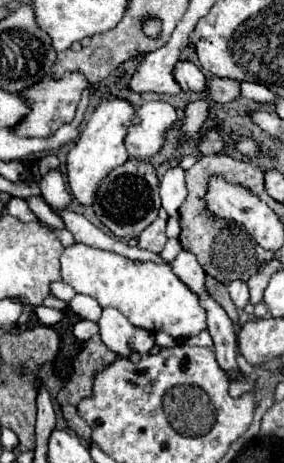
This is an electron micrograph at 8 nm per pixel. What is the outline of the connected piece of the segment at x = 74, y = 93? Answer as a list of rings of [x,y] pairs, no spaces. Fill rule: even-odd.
[[[65,72],[61,78],[53,78],[51,74],[45,74],[41,82],[35,82],[33,86],[27,86],[25,90],[19,90],[17,96],[29,106],[29,114],[21,118],[21,126],[17,126],[17,136],[21,138],[49,138],[49,134],[57,132],[57,126],[63,126],[65,122],[73,120],[73,114],[77,112],[77,102],[81,100],[81,94],[85,86],[93,86],[85,74],[81,72]]]

